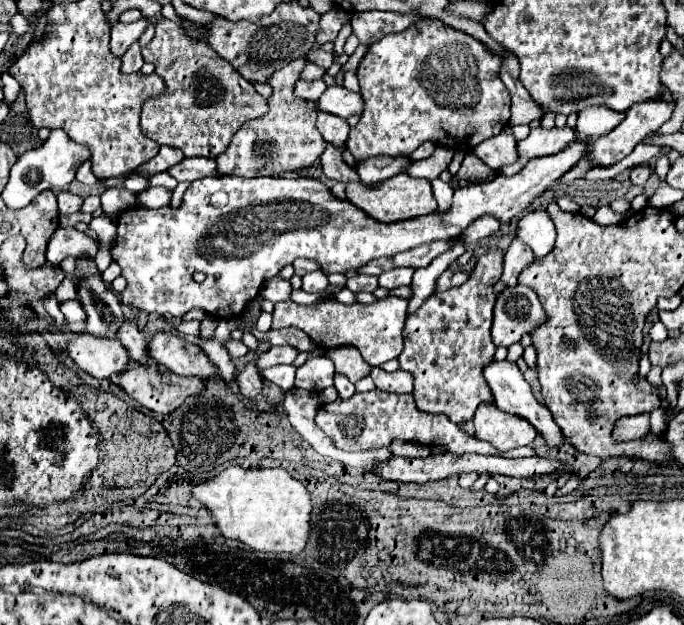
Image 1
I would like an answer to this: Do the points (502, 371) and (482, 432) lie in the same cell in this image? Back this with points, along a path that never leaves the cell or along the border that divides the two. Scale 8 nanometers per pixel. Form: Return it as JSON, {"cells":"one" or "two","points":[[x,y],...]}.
{"cells":"two","points":[[493,402],[504,412],[511,412],[516,414],[516,416],[526,418],[530,424],[534,425],[539,435]]}

